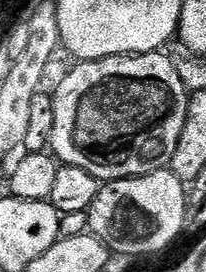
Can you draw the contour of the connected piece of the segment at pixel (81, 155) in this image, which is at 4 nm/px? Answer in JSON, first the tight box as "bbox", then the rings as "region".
{"bbox":[49,52,189,183],"region":[[[156,52],[153,54],[122,54],[121,56],[109,56],[98,58],[88,62],[76,61],[75,67],[59,82],[59,87],[53,90],[53,130],[49,150],[62,165],[85,168],[89,176],[99,179],[100,183],[115,182],[118,178],[136,178],[151,174],[155,170],[170,167],[173,152],[177,152],[177,140],[181,140],[181,128],[185,128],[185,116],[187,115],[187,99],[189,91],[181,80],[179,67],[173,61],[166,58],[166,53]]]}

